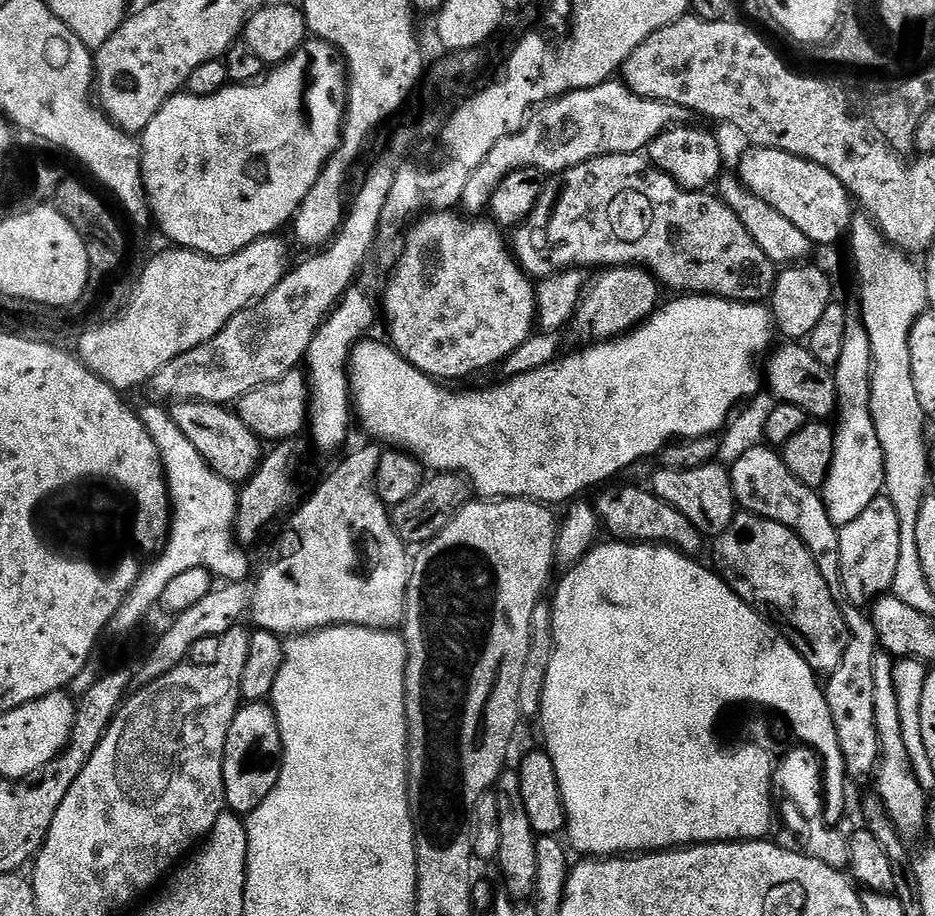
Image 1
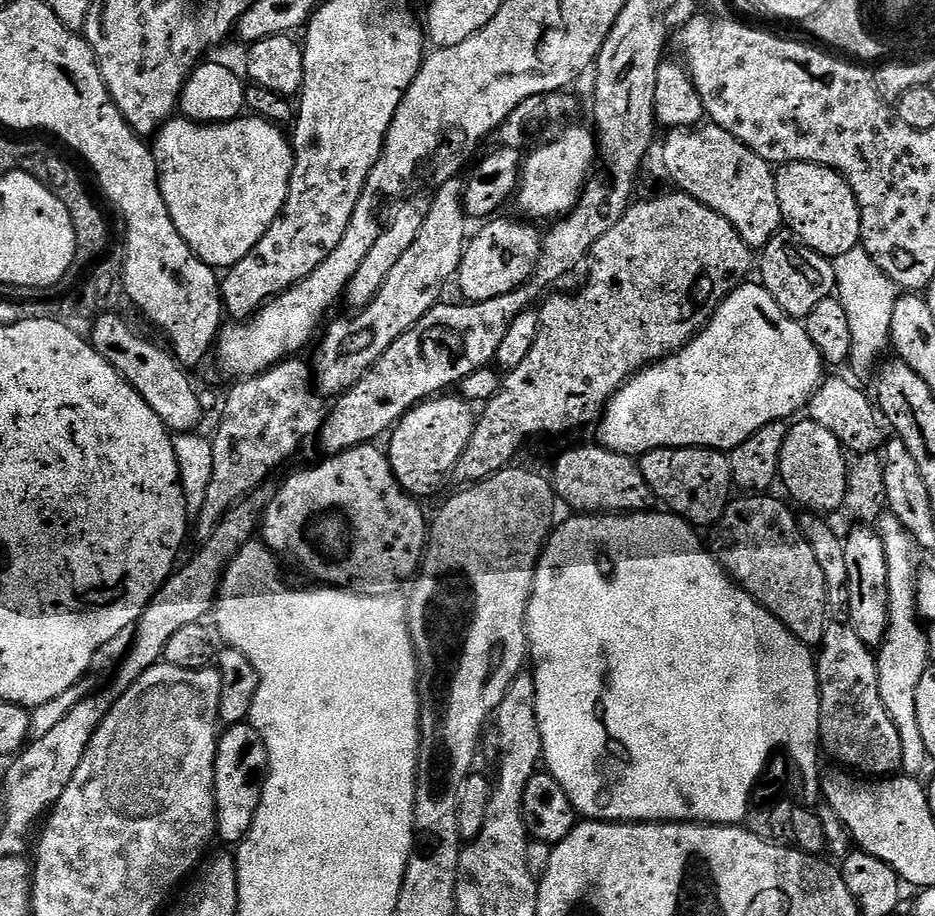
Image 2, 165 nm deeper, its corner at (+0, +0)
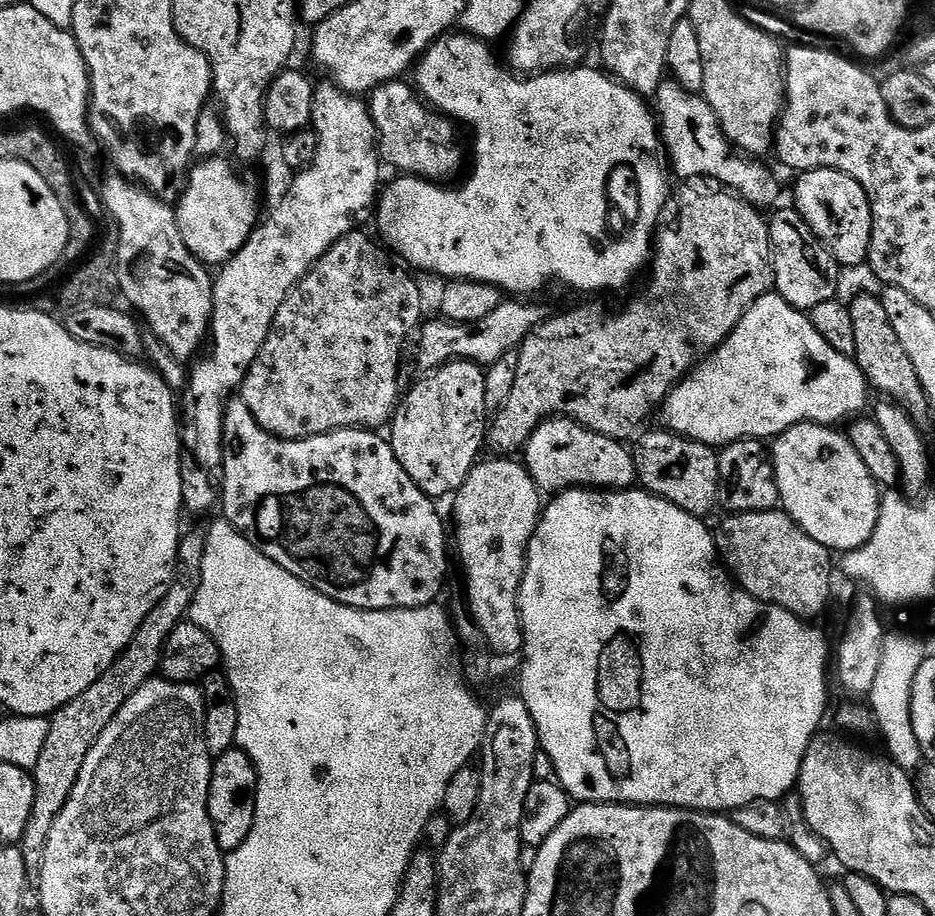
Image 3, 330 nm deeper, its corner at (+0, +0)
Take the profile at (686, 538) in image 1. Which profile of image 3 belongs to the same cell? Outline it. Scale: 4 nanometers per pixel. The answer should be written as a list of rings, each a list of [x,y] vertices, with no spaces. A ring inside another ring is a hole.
[[[553,416],[537,426],[522,449],[522,463],[544,494],[559,494],[570,488],[623,490],[637,483],[636,458],[619,440],[611,440],[583,428],[567,416]]]

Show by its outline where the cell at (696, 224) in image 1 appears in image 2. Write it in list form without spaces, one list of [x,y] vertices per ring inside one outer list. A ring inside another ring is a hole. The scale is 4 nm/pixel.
[[[492,218],[483,225],[480,233],[473,235],[464,245],[464,257],[460,263],[460,269],[456,271],[454,284],[460,287],[460,292],[465,301],[481,304],[490,298],[498,298],[502,294],[510,294],[515,288],[522,288],[533,279],[536,264],[540,260],[542,236],[535,232],[531,223],[520,220],[500,220]]]

